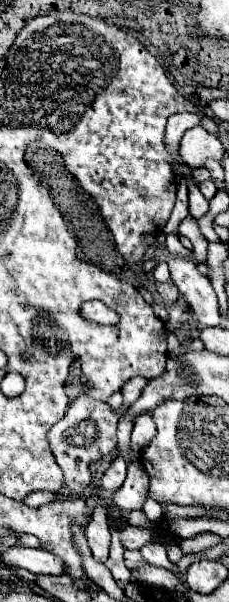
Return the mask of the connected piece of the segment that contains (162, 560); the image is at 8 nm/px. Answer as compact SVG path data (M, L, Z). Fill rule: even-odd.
M151 542L143 546L140 549L140 552L149 564L157 567L163 567L171 571L171 573L175 573L175 575L179 577L179 581L183 583L183 575L181 575L181 571L179 571L179 569L177 569L177 567L170 562L167 556L165 544L160 542Z

